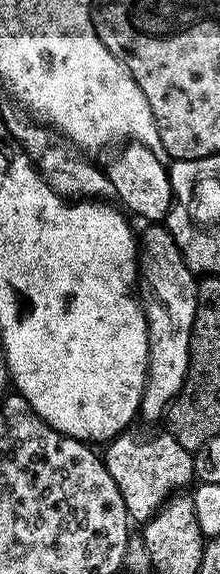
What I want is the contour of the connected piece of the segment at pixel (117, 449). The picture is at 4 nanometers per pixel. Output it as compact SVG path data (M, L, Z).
M126 431L108 442L104 449L107 471L111 479L115 479L115 487L119 487L119 495L123 495L125 509L134 522L150 521L161 504L194 480L193 453L184 449L168 431L161 431L154 437L136 437L133 431Z

